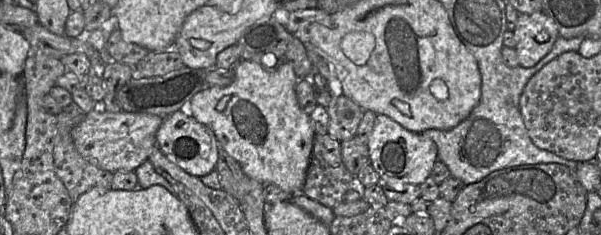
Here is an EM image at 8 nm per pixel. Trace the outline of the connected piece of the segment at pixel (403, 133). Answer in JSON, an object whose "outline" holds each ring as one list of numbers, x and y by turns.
{"outline":[[377,115,368,142,370,165,385,184,421,185,430,177,434,163,438,160,435,143,424,136,407,130,385,115]]}

